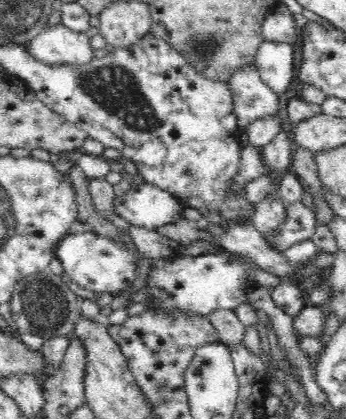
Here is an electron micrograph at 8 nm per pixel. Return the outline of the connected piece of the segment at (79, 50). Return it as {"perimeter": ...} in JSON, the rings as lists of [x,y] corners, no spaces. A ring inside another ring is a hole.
{"perimeter":[[[61,22],[56,26],[46,26],[46,29],[39,33],[28,43],[29,53],[34,60],[38,59],[40,64],[47,67],[66,66],[78,68],[88,66],[94,59],[93,52],[88,41],[90,38],[86,33],[76,33],[66,29]]]}

